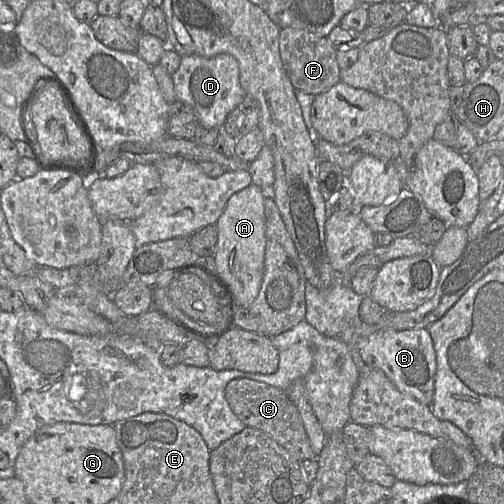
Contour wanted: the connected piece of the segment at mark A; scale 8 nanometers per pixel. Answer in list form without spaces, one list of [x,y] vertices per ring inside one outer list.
[[[251,183],[233,194],[216,223],[215,274],[227,288],[234,306],[249,309],[259,294],[264,275],[266,217],[262,189]]]

